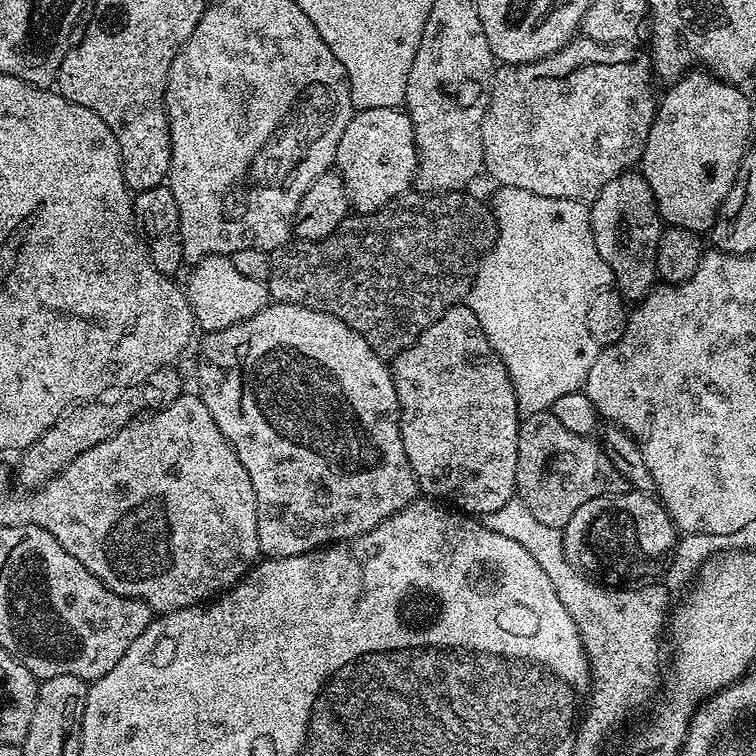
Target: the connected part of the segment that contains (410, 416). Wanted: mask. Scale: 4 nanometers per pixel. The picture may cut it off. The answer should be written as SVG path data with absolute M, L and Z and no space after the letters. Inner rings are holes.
M464 302L455 304L450 310L446 310L442 314L442 318L438 318L438 322L434 322L428 327L409 348L398 353L396 359L391 361L390 371L396 397L400 403L402 446L406 450L406 458L410 462L412 473L416 475L417 489L425 497L447 502L449 505L455 506L476 518L494 514L494 510L502 510L502 506L506 506L506 502L510 502L516 496L516 471L518 470L518 454L516 451L518 450L518 430L522 417L516 411L514 386L510 386L510 374L506 370L502 358L490 346L486 334L482 334L482 326L478 326L478 318L474 318L474 310Z

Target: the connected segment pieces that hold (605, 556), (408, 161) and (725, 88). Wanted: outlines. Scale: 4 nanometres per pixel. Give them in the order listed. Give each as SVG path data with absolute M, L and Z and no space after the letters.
M625 490L612 496L590 498L590 502L578 506L578 510L574 510L574 518L564 525L562 535L566 558L589 577L609 586L643 586L661 575L666 564L665 557L673 551L677 542L678 529L655 495Z
M361 108L350 118L342 138L338 138L338 150L334 161L335 171L340 173L348 191L351 207L357 213L378 212L393 203L395 196L400 196L416 179L416 139L414 126L407 111L400 108Z
M693 70L686 72L669 88L672 89L670 89L665 96L663 93L663 95L659 97L656 106L656 117L648 131L646 146L644 147L644 153L640 159L638 168L644 177L644 181L647 182L650 186L650 190L654 194L656 208L660 212L661 221L663 221L665 225L674 228L685 228L686 230L694 230L695 232L704 234L716 223L716 215L720 212L720 207L726 198L726 194L730 194L730 190L734 186L736 175L740 169L740 163L744 161L745 152L749 151L750 144L748 144L748 139L752 136L752 104L739 92L738 89L736 89L739 87L737 87L735 83L721 80L719 76L714 76L707 70Z

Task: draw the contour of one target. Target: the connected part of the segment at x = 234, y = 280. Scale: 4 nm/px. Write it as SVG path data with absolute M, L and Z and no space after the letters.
M205 256L203 260L195 261L193 268L196 269L188 276L186 291L197 329L201 333L226 330L226 326L234 326L246 318L254 318L258 310L270 303L267 283L246 278L227 256Z

